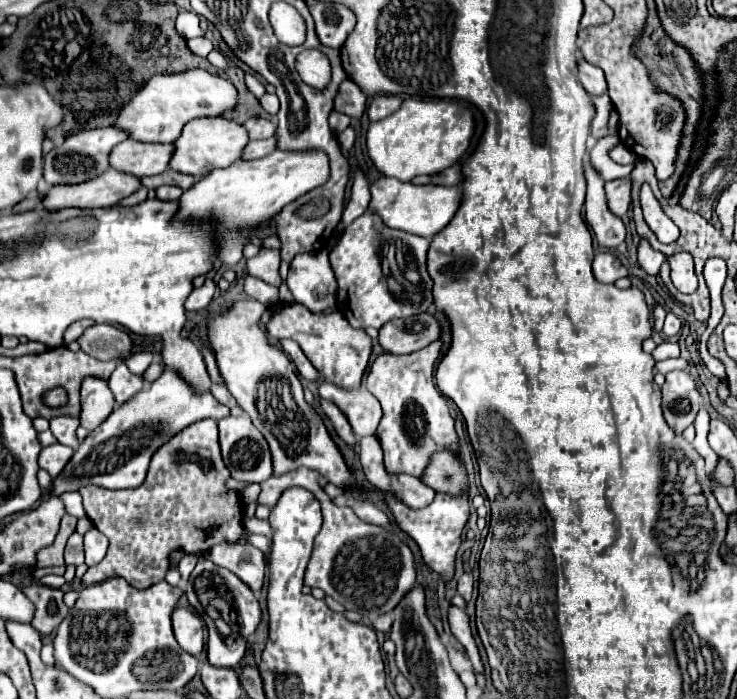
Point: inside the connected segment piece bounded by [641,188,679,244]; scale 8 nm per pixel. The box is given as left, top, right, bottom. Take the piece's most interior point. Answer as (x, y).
(663, 228)

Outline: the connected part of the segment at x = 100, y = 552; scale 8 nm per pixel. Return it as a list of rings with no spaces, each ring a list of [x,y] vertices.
[[[91,528],[85,534],[85,564],[87,566],[99,564],[105,558],[107,548],[109,548],[109,540],[97,528]]]

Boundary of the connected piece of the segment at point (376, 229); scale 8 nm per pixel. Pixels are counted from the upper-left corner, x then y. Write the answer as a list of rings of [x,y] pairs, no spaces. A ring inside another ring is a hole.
[[[367,210],[363,216],[359,216],[347,226],[339,244],[329,254],[333,272],[339,282],[337,310],[349,320],[353,328],[373,326],[377,330],[393,318],[409,318],[427,312],[429,306],[433,304],[433,296],[431,296],[433,280],[427,274],[427,258],[425,258],[427,248],[429,248],[429,238],[389,228],[373,210]]]

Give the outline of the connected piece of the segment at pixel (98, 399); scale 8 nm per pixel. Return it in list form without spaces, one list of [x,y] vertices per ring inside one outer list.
[[[85,378],[81,388],[81,426],[89,432],[95,430],[105,418],[113,412],[115,398],[107,386],[107,382],[101,382],[99,378]]]

